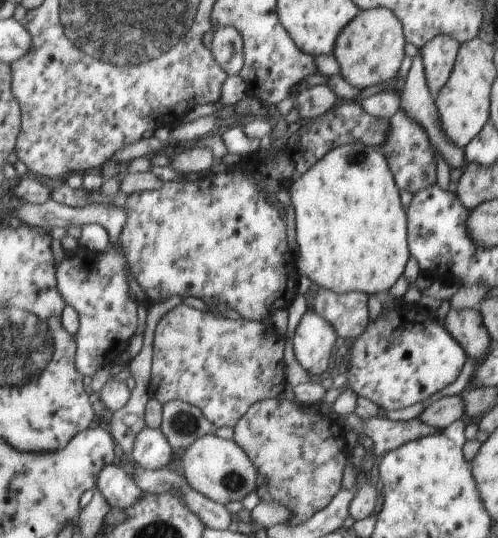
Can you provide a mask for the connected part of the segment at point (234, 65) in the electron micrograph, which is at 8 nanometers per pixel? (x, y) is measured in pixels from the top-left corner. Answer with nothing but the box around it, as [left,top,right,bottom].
[211,27,244,75]

